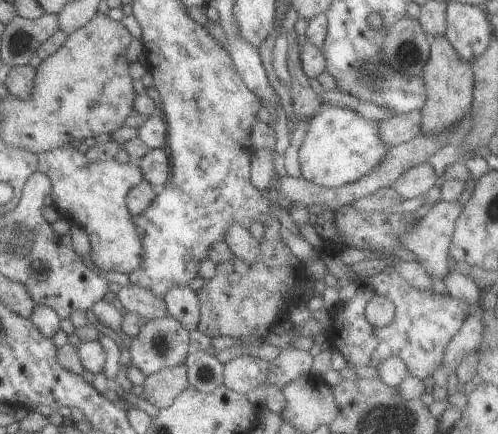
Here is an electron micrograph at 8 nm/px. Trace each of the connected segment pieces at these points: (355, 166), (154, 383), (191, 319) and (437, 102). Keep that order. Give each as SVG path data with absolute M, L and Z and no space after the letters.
M320 103L318 111L308 120L307 130L298 148L300 177L320 187L340 187L367 174L384 157L387 145L378 139L376 121L364 119L349 109Z
M184 363L165 367L143 380L140 398L161 409L188 387Z
M171 285L165 292L163 301L167 314L177 319L188 333L196 329L199 301L187 285Z
M437 36L433 37L428 48L428 57L419 76L425 91L425 100L420 108L420 132L428 135L449 130L469 111L474 83L471 65L457 56L444 36Z

